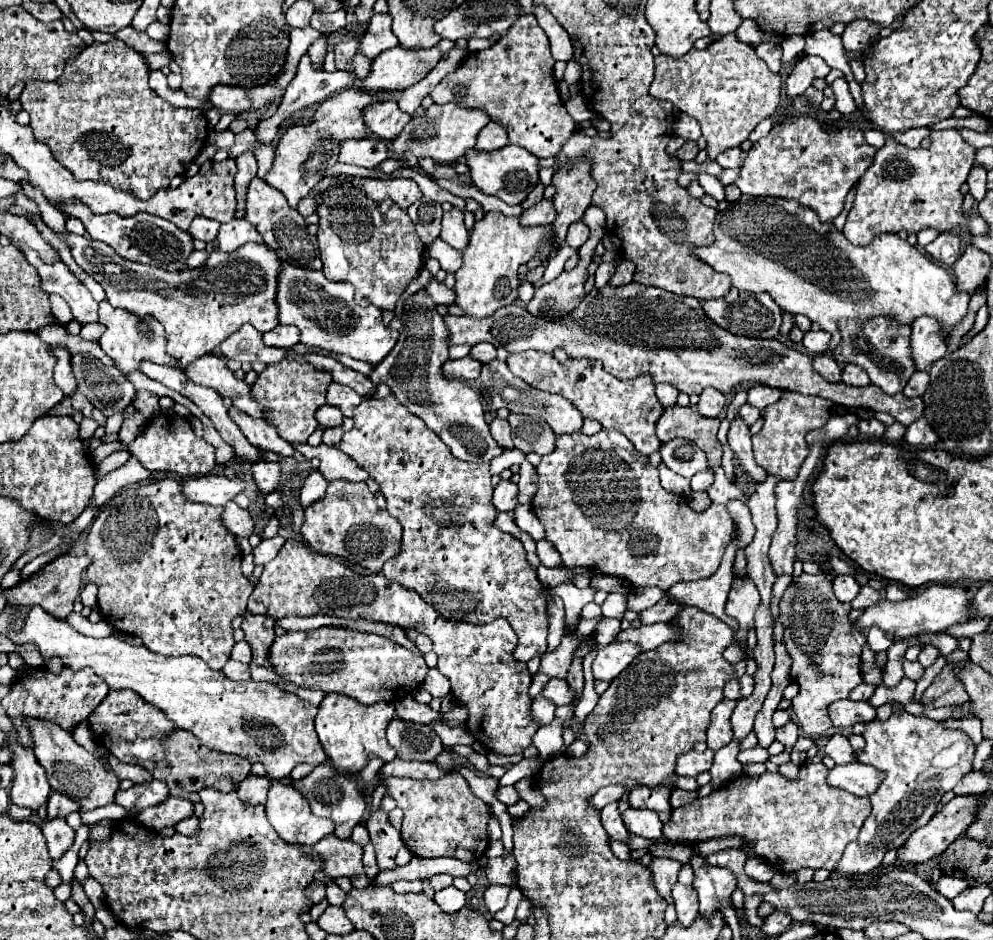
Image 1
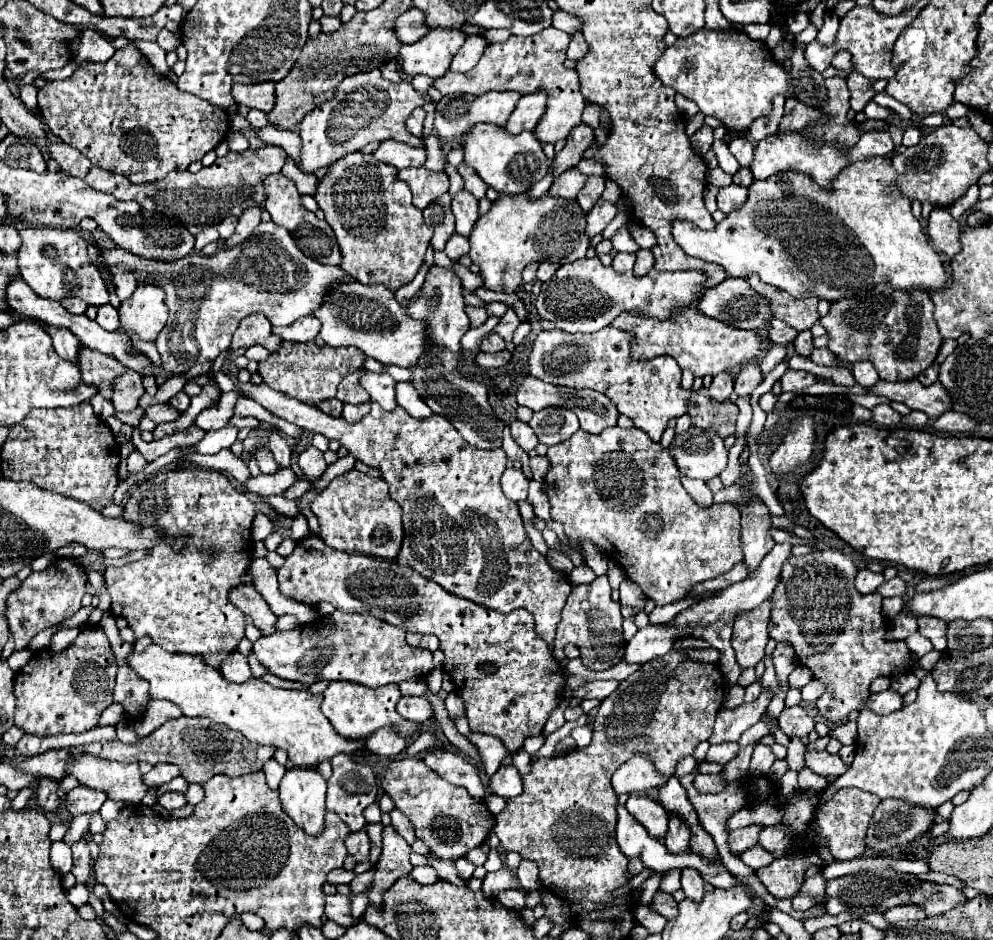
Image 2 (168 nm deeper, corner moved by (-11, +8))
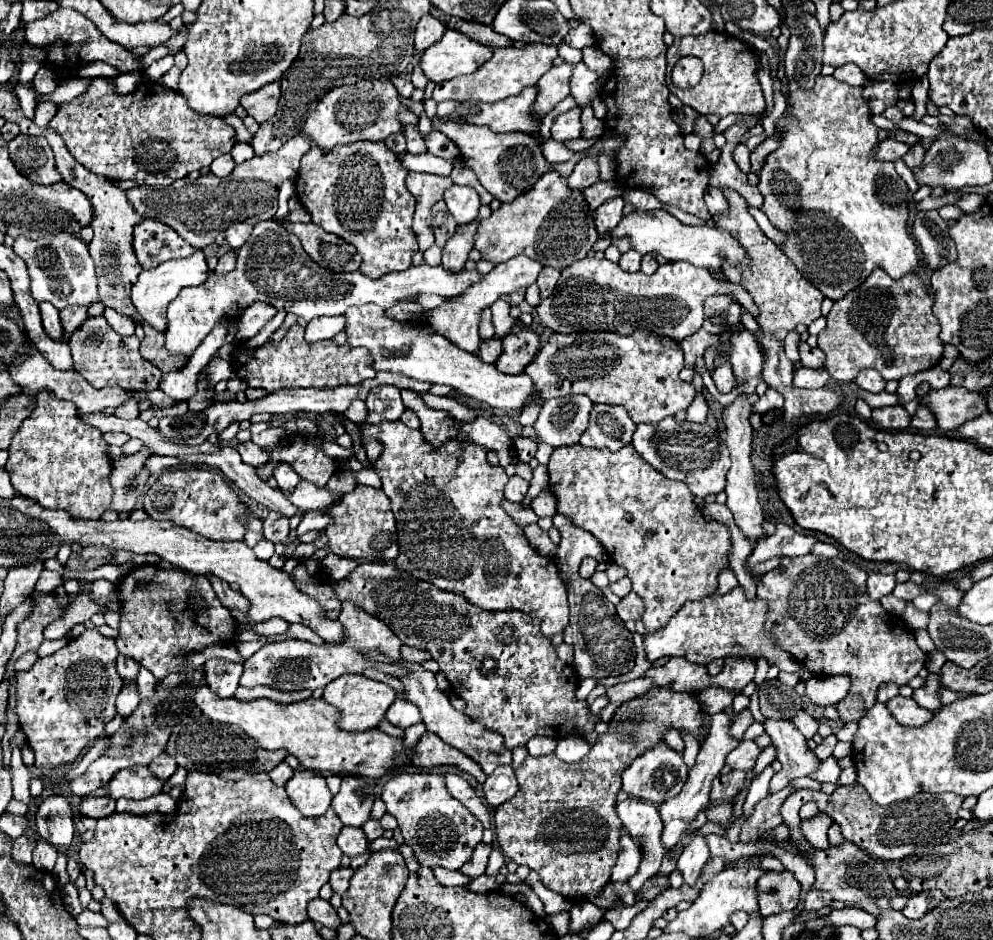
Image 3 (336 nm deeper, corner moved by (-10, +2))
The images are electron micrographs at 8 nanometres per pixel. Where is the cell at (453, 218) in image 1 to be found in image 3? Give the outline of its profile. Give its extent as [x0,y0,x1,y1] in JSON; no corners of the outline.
[443,184,481,224]

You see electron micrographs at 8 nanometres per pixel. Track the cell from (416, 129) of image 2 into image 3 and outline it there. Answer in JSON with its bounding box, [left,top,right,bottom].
[405,126,425,154]

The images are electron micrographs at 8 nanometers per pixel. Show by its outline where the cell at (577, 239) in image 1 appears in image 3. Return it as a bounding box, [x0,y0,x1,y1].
[595,196,625,234]

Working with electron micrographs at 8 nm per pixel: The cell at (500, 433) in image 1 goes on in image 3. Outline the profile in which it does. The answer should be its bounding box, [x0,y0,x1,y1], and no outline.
[513,436,537,462]

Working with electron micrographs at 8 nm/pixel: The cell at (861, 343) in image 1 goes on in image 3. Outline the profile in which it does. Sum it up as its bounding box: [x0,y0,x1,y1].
[817,270,943,382]

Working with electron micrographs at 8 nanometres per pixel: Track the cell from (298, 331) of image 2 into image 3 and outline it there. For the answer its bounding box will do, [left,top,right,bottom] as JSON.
[305,316,345,342]

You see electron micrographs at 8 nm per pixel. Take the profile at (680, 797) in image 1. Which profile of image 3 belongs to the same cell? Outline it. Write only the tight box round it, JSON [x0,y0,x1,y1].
[711,770,745,800]

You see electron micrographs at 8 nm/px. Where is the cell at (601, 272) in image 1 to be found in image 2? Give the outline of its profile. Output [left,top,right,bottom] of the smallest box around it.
[612,254,636,272]

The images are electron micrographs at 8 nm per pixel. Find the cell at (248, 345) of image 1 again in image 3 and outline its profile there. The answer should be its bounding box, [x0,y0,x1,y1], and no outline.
[237,302,277,342]

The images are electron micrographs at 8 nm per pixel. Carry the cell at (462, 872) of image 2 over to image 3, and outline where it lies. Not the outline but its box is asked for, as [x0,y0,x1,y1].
[461,842,492,878]

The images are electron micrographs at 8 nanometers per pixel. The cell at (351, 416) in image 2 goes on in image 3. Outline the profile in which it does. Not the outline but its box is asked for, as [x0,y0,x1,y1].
[345,400,367,422]

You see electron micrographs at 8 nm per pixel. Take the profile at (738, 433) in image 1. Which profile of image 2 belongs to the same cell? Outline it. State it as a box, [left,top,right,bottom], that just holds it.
[734,362,762,398]

